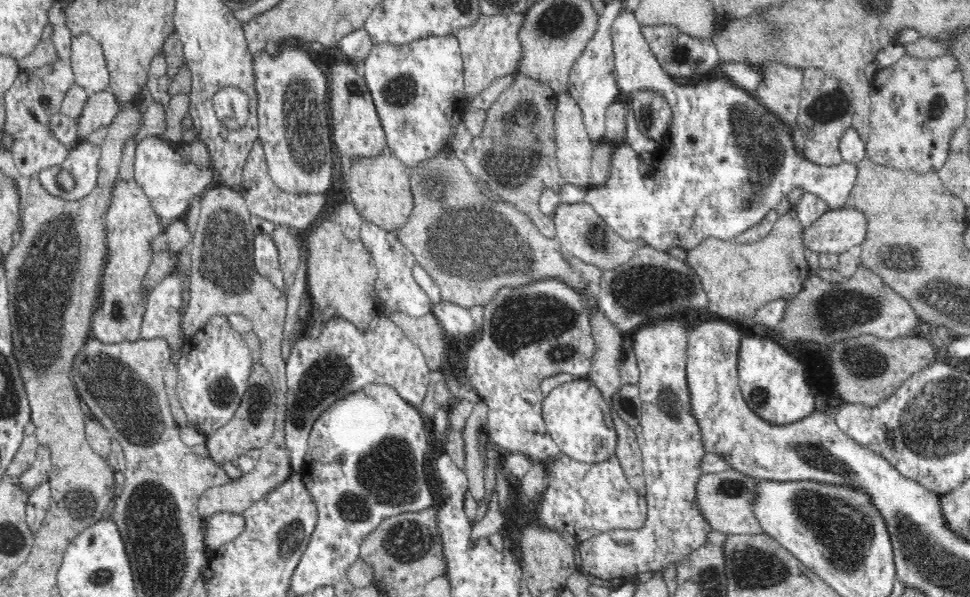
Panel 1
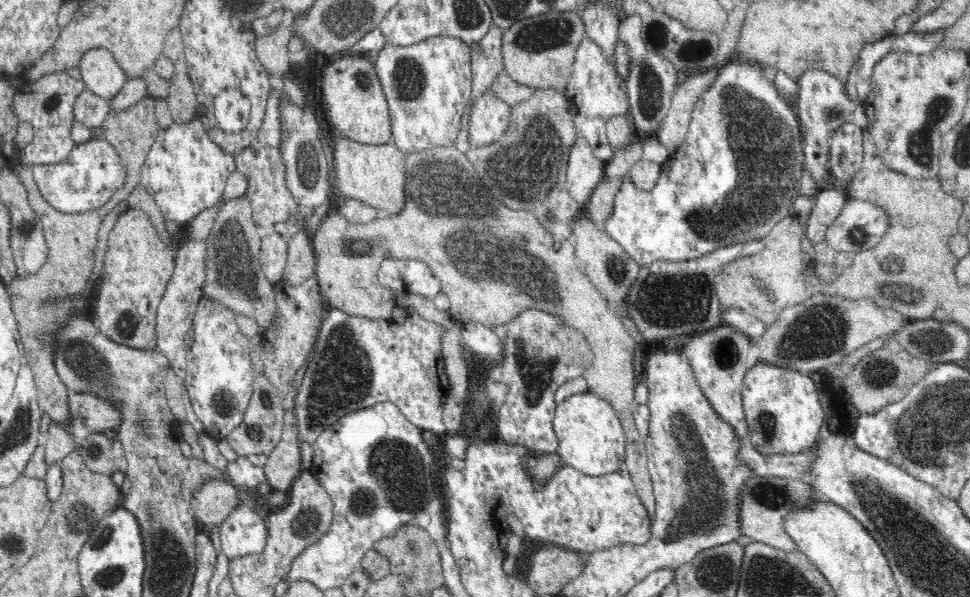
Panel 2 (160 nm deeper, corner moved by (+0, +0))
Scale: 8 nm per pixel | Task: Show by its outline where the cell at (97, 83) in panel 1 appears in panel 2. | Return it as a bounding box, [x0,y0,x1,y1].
[78,48,129,101]

